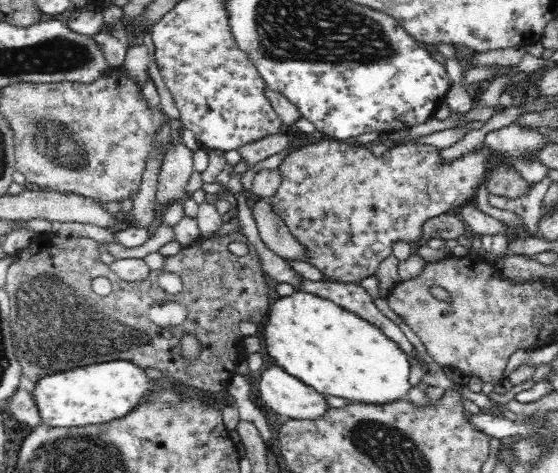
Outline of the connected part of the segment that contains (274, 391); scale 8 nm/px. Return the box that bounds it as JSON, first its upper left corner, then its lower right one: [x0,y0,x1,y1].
[259,362,330,419]

